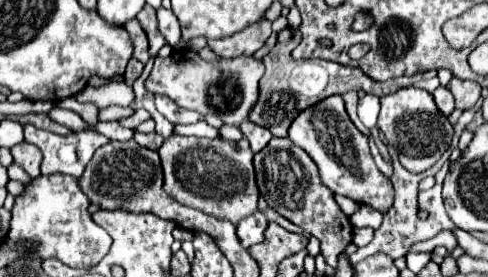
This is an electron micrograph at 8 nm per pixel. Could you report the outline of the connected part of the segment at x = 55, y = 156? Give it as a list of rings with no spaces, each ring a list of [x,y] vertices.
[[[63,98],[61,102],[57,102],[57,106],[61,108],[67,108],[67,110],[73,110],[77,112],[85,122],[87,122],[87,128],[81,130],[81,132],[71,132],[67,136],[59,136],[59,134],[53,134],[53,132],[47,132],[47,130],[41,130],[41,128],[35,128],[33,124],[25,124],[25,140],[35,144],[41,152],[43,152],[43,164],[41,164],[41,174],[49,176],[49,174],[69,174],[69,176],[75,176],[75,178],[81,178],[81,172],[85,172],[85,166],[87,162],[91,160],[91,156],[95,154],[95,150],[103,144],[109,142],[107,136],[99,134],[95,130],[97,126],[97,106],[95,104],[81,104],[77,102],[75,98]]]

